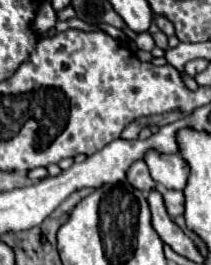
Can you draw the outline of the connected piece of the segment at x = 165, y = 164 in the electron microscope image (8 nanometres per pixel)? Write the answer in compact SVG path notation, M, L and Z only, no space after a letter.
M149 150L145 154L145 162L149 166L151 178L161 184L163 188L183 190L187 180L187 168L185 162L177 154L165 154L157 150Z

